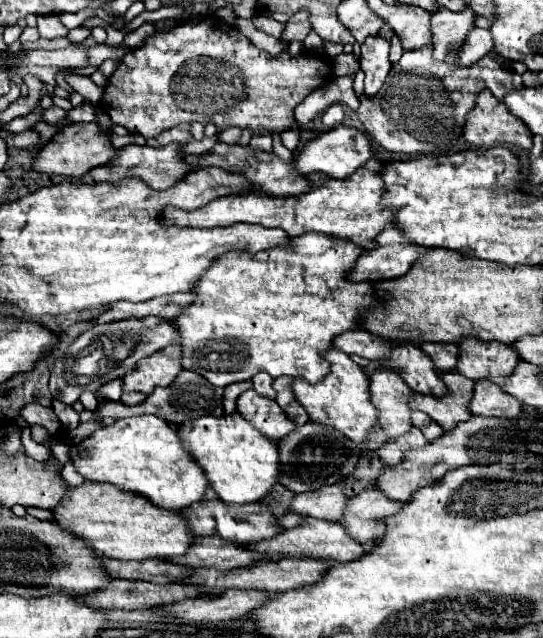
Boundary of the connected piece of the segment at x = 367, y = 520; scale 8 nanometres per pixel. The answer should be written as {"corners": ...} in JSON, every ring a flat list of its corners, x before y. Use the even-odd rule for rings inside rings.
{"corners":[[368,488,348,500,344,510,342,526,350,534,350,538,358,540,360,544,376,540,384,532,382,518,396,514,402,502,388,500,380,490]]}

